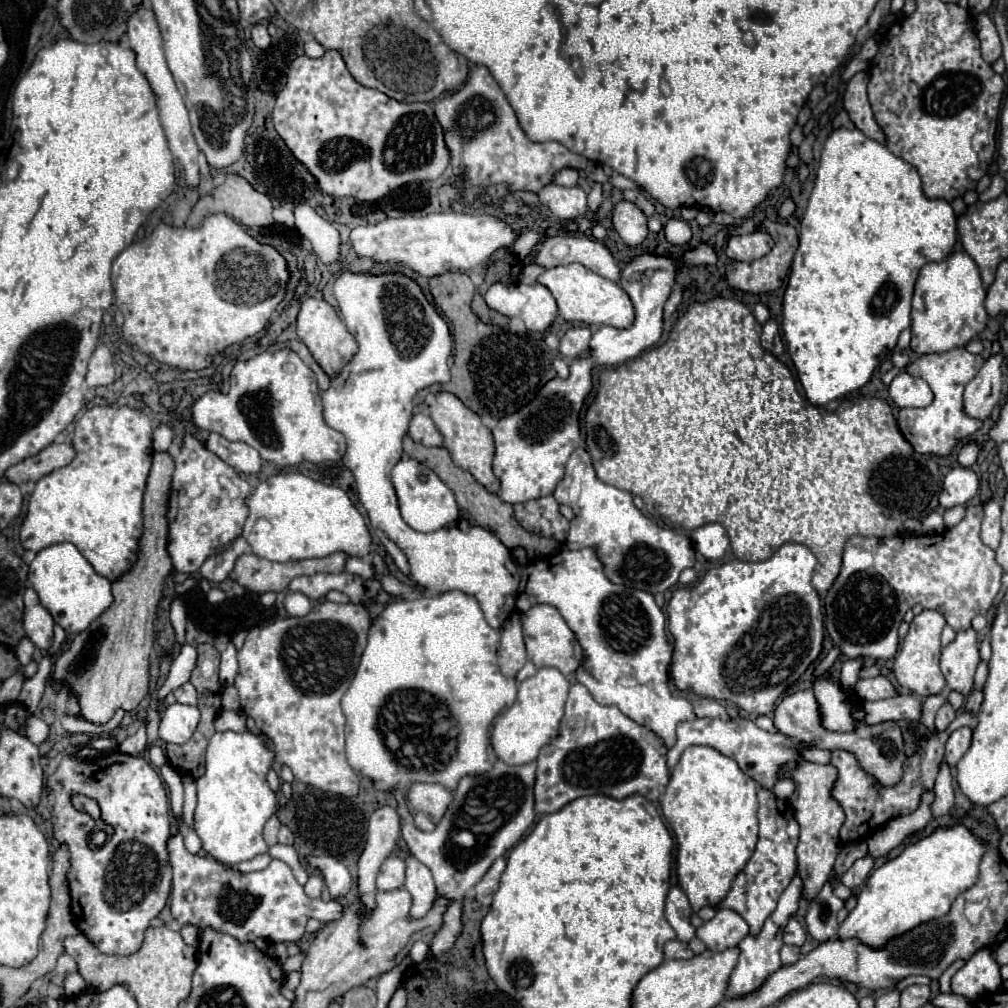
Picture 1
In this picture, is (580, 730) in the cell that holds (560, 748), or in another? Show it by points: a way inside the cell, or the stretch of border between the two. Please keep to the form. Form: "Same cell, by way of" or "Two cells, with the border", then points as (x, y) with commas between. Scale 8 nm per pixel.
Same cell, by way of (571, 744)

